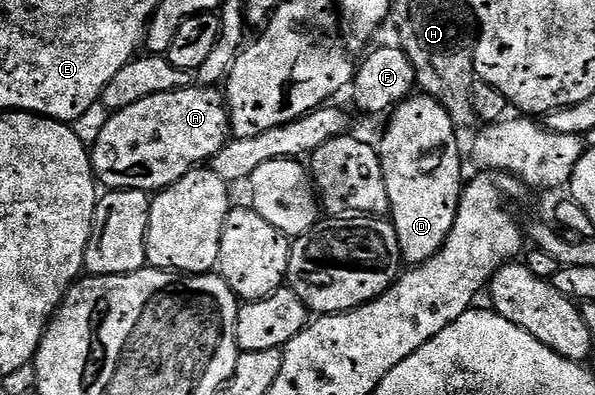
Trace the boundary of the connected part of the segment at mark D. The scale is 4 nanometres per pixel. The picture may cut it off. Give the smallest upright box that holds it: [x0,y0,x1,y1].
[379,96,463,267]

